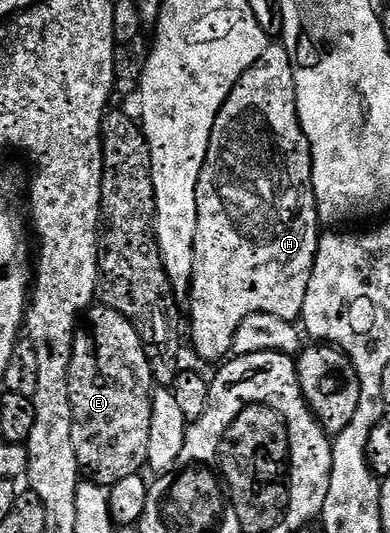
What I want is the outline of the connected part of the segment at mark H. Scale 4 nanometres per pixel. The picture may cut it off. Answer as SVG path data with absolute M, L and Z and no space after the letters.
M270 44L252 67L234 84L226 104L218 112L214 120L214 132L210 132L210 148L206 152L206 160L202 164L202 176L198 176L198 226L194 232L194 272L190 287L192 298L192 346L200 358L208 362L220 364L232 354L234 332L238 332L238 324L246 320L246 316L269 314L278 316L287 322L296 322L302 312L302 304L306 300L306 288L310 284L310 276L316 259L316 249L322 237L320 214L316 210L316 197L312 187L312 149L298 116L296 107L296 85L292 61L283 44Z

